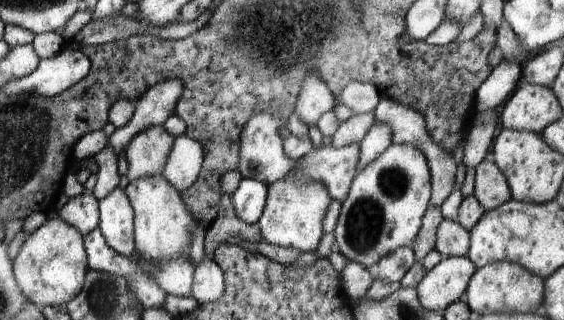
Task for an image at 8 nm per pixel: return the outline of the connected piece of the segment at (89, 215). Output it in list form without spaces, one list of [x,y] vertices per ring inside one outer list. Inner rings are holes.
[[[84,190],[78,196],[69,198],[63,207],[59,205],[57,209],[59,218],[83,235],[92,232],[99,225],[98,200],[90,191]]]

